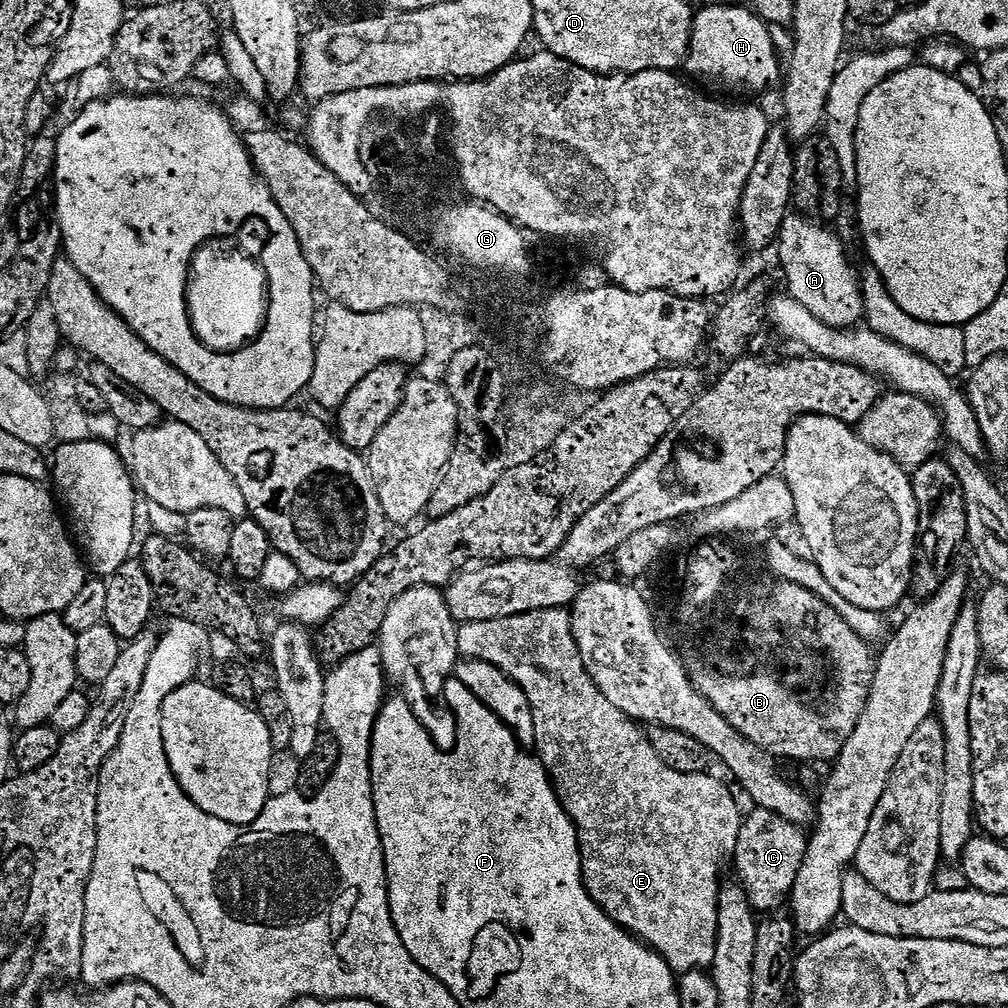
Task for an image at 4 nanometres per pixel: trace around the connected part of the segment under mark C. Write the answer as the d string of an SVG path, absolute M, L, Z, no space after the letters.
M755 807L741 821L739 840L732 855L737 881L747 895L753 911L770 914L787 903L802 862L805 861L809 837L804 830L788 819L768 809Z

